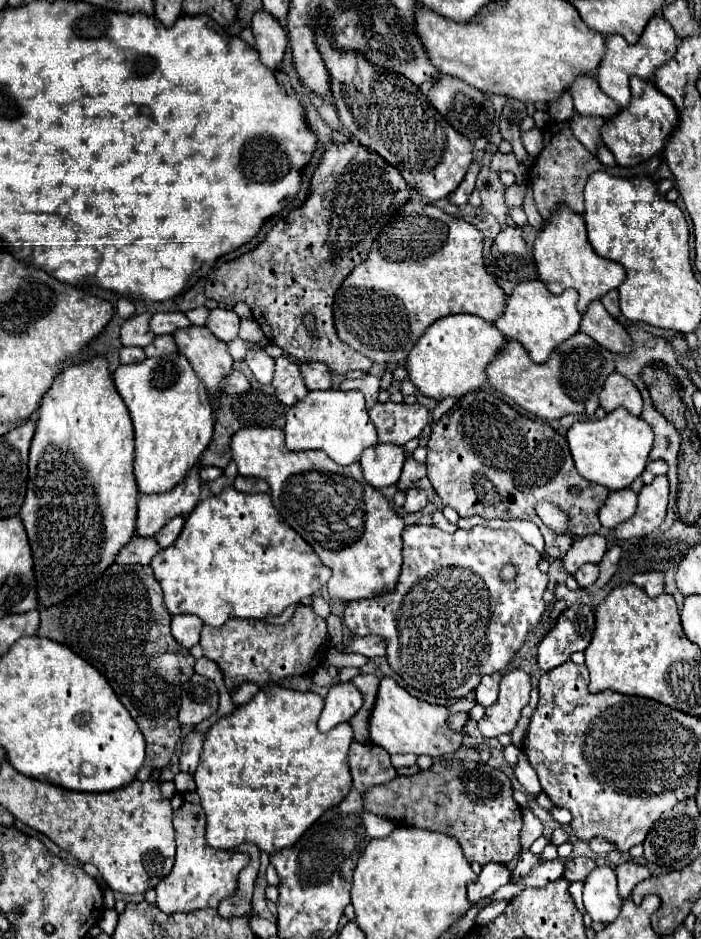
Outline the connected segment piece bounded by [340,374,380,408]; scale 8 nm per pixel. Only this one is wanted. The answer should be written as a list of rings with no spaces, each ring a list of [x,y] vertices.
[[[366,374],[362,378],[356,380],[348,380],[344,378],[340,384],[340,390],[358,390],[364,394],[366,398],[366,408],[372,408],[378,402],[378,392],[380,392],[380,378]]]

